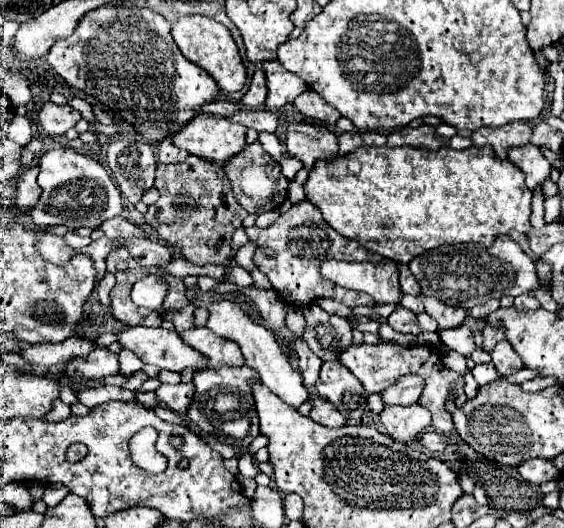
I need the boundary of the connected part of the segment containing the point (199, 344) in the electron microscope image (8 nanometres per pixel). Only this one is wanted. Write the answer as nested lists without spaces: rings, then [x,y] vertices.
[[[193,326],[185,332],[179,334],[183,342],[187,342],[191,348],[201,352],[207,358],[207,366],[241,366],[243,364],[243,354],[239,346],[231,340],[219,338],[205,326]]]

